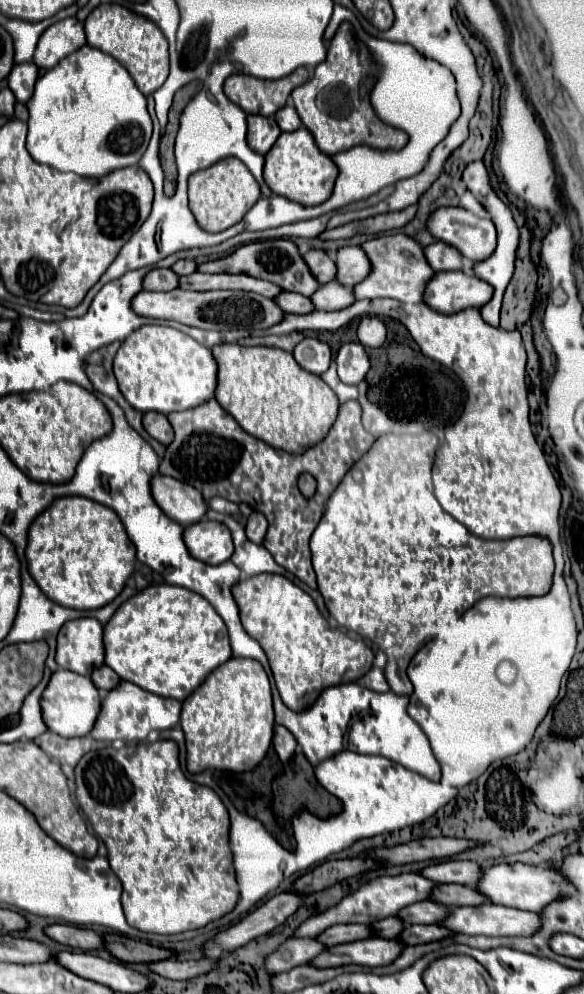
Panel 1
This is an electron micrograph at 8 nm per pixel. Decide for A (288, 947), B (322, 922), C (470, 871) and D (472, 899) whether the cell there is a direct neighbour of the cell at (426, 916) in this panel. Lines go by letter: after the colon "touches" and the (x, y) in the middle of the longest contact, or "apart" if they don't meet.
A: apart
B: touches (411, 904)
C: apart
D: touches (440, 903)

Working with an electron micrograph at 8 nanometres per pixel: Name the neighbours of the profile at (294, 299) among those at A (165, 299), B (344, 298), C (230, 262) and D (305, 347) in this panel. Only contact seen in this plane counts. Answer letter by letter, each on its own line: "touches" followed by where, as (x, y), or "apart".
A: touches (278, 305)
B: touches (311, 302)
C: touches (296, 293)
D: apart

